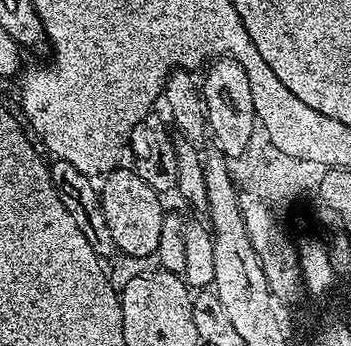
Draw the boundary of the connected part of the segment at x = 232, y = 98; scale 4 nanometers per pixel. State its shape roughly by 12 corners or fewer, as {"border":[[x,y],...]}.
{"border":[[213,60],[201,76],[206,126],[227,160],[256,122],[240,61]]}

